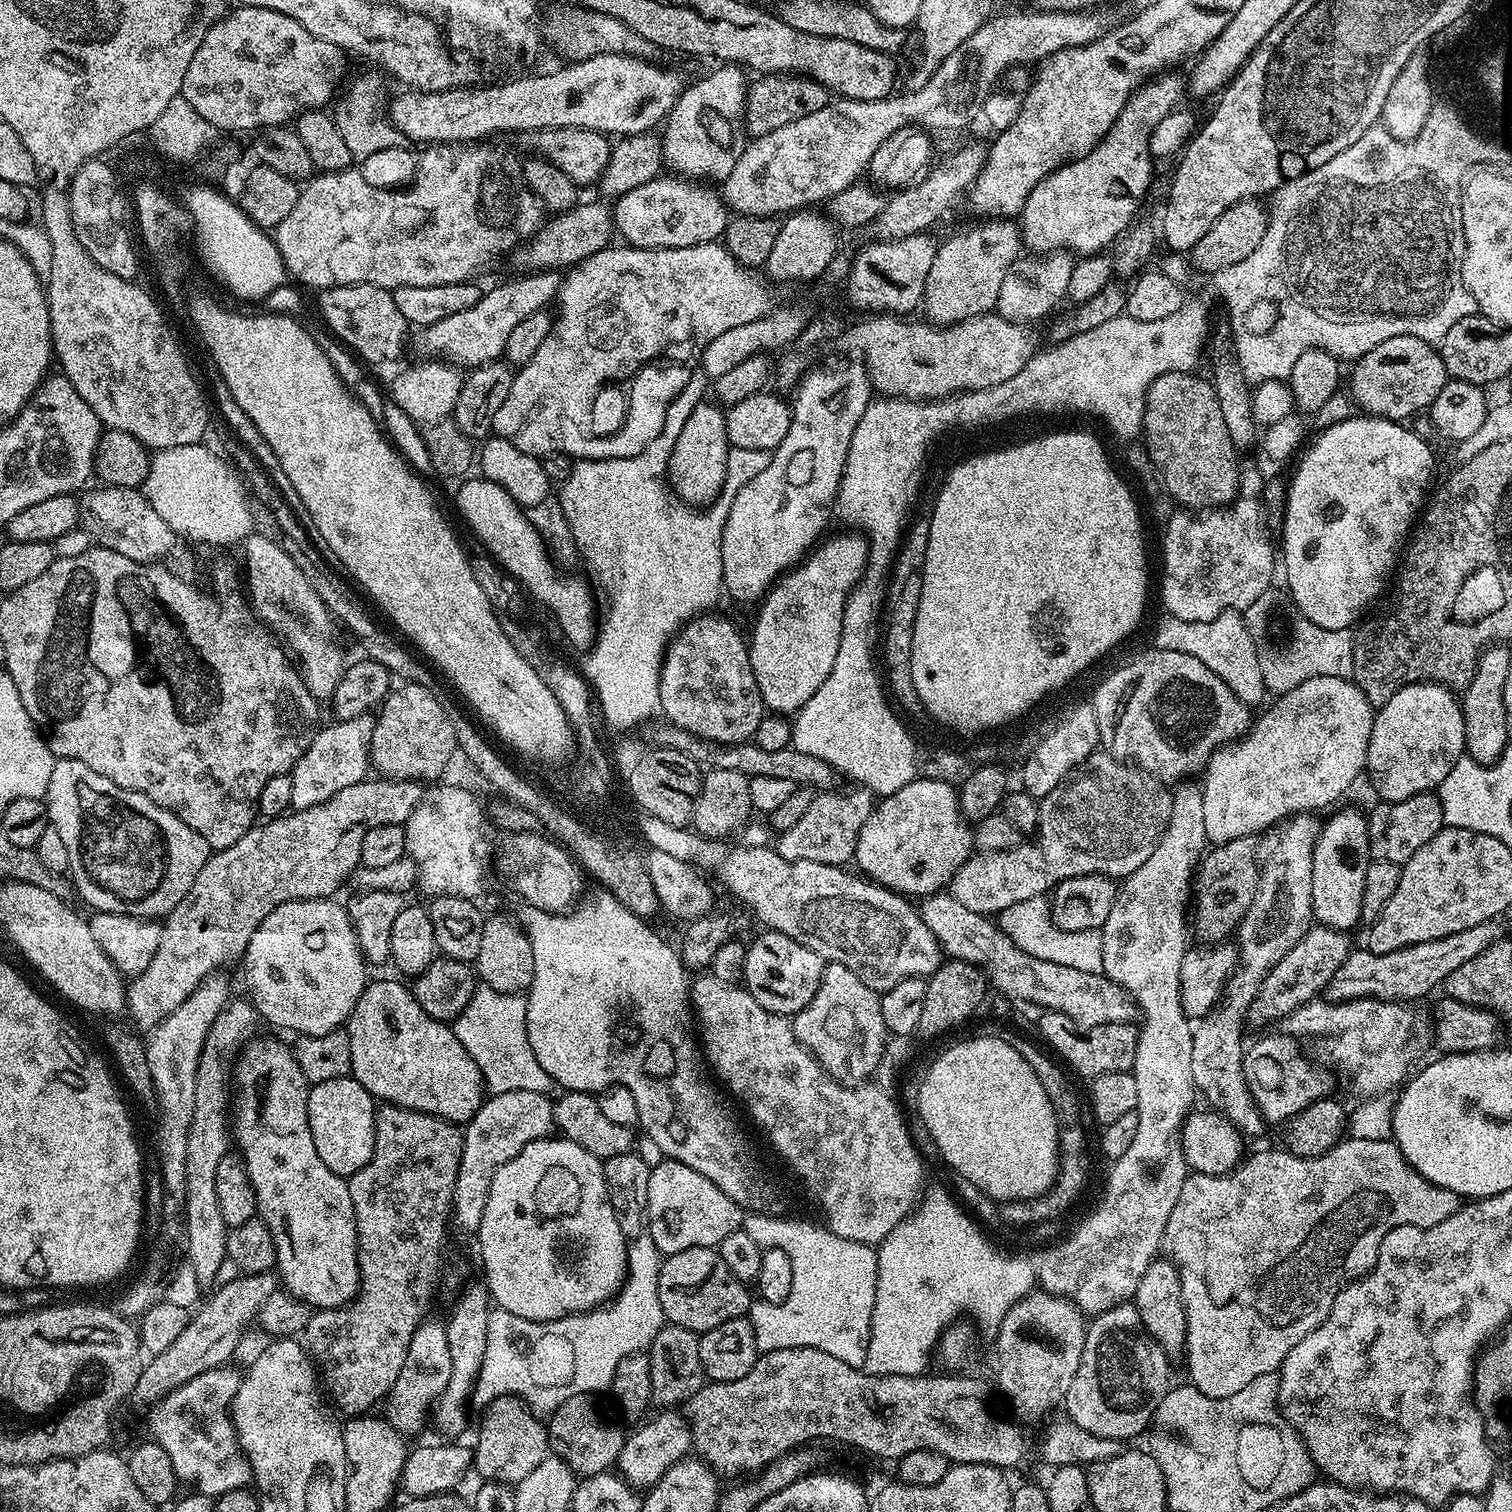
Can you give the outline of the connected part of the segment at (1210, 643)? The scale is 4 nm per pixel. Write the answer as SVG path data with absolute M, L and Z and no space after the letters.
M1239 611L1223 612L1210 622L1182 622L1178 618L1168 616L1156 628L1155 647L1162 650L1178 650L1182 654L1190 654L1198 658L1198 662L1214 670L1243 704L1255 706L1265 703L1266 689L1263 682L1262 656L1256 653L1254 635L1245 624Z

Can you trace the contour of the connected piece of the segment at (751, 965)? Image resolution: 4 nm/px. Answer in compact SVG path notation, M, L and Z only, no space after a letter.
M769 930L761 932L761 936L753 944L751 942L747 945L743 987L747 988L754 1002L758 1002L758 1006L762 1006L767 1012L791 1018L807 1006L810 998L814 998L822 982L826 961L782 933Z

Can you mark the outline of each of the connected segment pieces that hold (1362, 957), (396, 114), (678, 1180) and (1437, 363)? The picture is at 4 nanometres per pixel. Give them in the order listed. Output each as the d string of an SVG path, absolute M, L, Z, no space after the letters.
M1499 919L1487 920L1478 926L1470 926L1470 930L1458 930L1458 934L1450 934L1441 940L1415 944L1410 948L1394 950L1390 954L1374 954L1367 950L1354 950L1338 966L1338 974L1330 978L1326 989L1329 1001L1341 1000L1399 1000L1401 1002L1417 1002L1423 996L1439 989L1444 980L1458 966L1470 962L1470 958L1478 958L1495 943L1505 939L1506 932Z
M603 52L597 56L591 56L585 60L565 63L565 68L560 68L557 72L544 72L541 76L520 76L517 80L508 80L505 84L488 84L485 88L481 86L469 86L466 88L451 88L450 90L438 90L437 92L417 92L415 90L400 90L396 97L391 97L390 103L386 108L386 116L392 124L399 130L401 137L406 141L413 140L419 146L431 146L433 144L455 144L457 142L482 142L490 138L494 132L533 132L534 130L546 130L547 128L589 128L595 132L603 132L612 138L623 138L626 136L637 136L643 132L652 132L656 127L663 125L668 119L668 111L676 104L681 92L686 87L686 80L683 80L672 68L659 68L648 58L639 56L624 56L613 52Z
M660 1158L657 1164L651 1165L650 1186L646 1189L646 1202L648 1203L648 1226L646 1235L652 1239L654 1246L658 1246L661 1257L673 1256L682 1250L691 1248L716 1248L726 1238L726 1234L737 1231L742 1224L742 1209L735 1204L710 1178L698 1174L698 1170L690 1170L677 1160Z
M1395 335L1376 344L1355 361L1353 368L1348 388L1359 409L1367 415L1397 422L1407 421L1420 410L1427 411L1450 378L1439 349L1413 335Z

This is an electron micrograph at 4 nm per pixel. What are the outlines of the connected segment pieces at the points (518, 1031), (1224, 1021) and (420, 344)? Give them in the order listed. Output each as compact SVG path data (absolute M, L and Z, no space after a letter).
M477 987L470 1006L454 1021L454 1031L458 1042L466 1046L466 1054L478 1062L484 1078L484 1087L492 1094L506 1094L516 1090L542 1092L553 1091L550 1074L538 1066L534 1050L530 1050L530 1038L526 1034L526 1010L528 1001L523 995L498 994L498 990Z
M1301 814L1291 817L1279 829L1280 837L1272 848L1272 853L1265 855L1260 870L1260 887L1256 889L1256 897L1241 918L1235 929L1234 938L1238 945L1239 965L1229 977L1227 987L1223 991L1222 1003L1215 1010L1195 1025L1192 1037L1194 1038L1193 1069L1196 1091L1205 1100L1211 1111L1220 1113L1225 1120L1229 1120L1235 1128L1245 1137L1260 1136L1266 1127L1264 1115L1258 1110L1254 1098L1248 1089L1248 1083L1244 1077L1244 1058L1246 1044L1240 1041L1240 1023L1245 1023L1248 1009L1256 1000L1258 990L1262 986L1264 976L1276 965L1281 958L1307 934L1313 927L1314 917L1312 914L1312 863L1314 862L1314 848L1316 839L1322 827L1321 821L1312 814Z
M556 270L528 272L489 292L487 289L480 300L470 306L470 310L450 314L450 318L442 318L442 322L434 322L427 330L421 331L421 336L416 340L416 348L421 352L419 355L424 358L439 358L464 370L481 368L491 360L501 359L506 342L510 342L510 333L525 318L530 318L530 314L545 311L555 301L561 279L561 273Z

